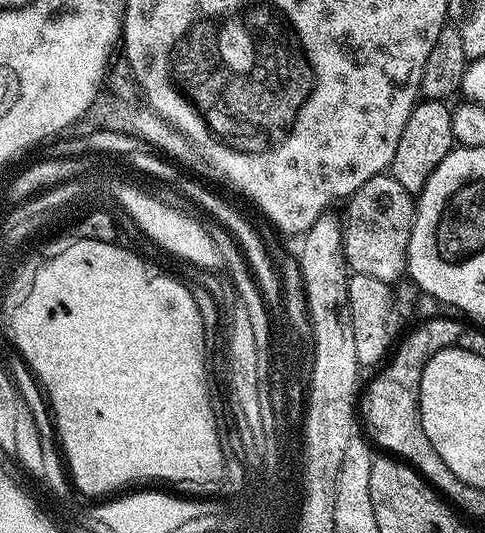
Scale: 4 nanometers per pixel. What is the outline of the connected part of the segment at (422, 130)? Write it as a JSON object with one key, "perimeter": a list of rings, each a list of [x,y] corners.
{"perimeter":[[[420,99],[409,114],[409,122],[405,122],[405,130],[401,130],[401,138],[397,141],[397,150],[393,154],[389,174],[412,194],[423,191],[425,182],[429,182],[429,174],[433,174],[433,170],[437,170],[437,166],[441,166],[451,149],[456,147],[452,109],[446,108],[445,105],[443,100]]]}

